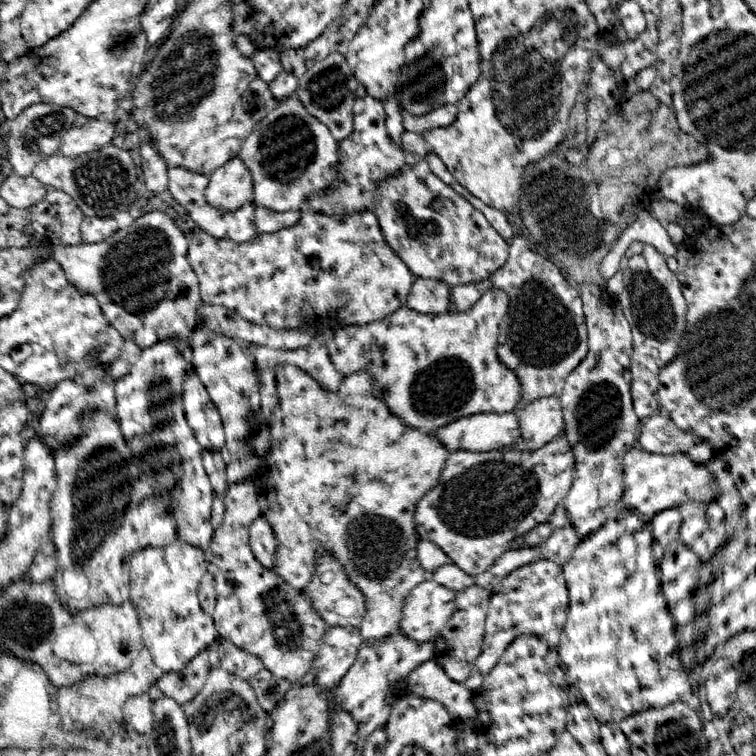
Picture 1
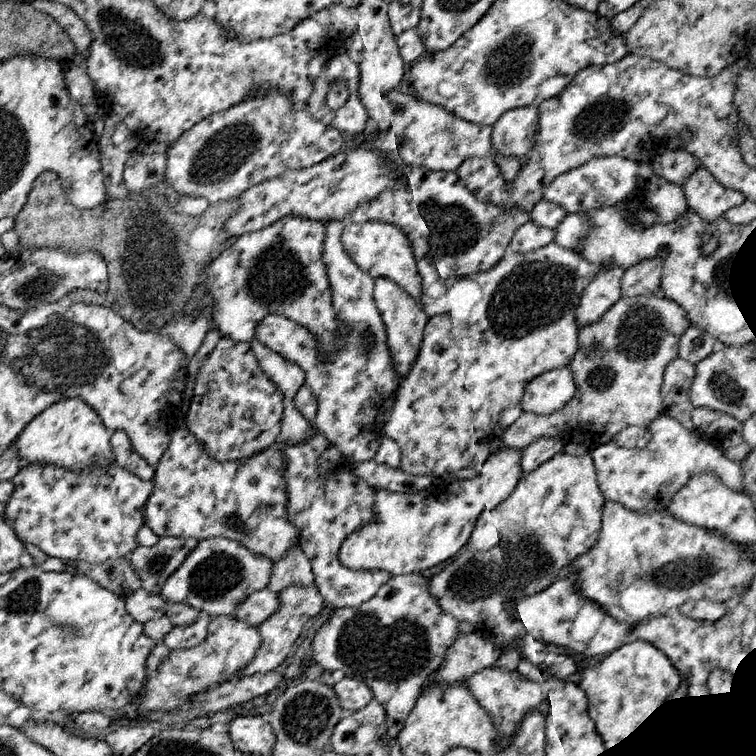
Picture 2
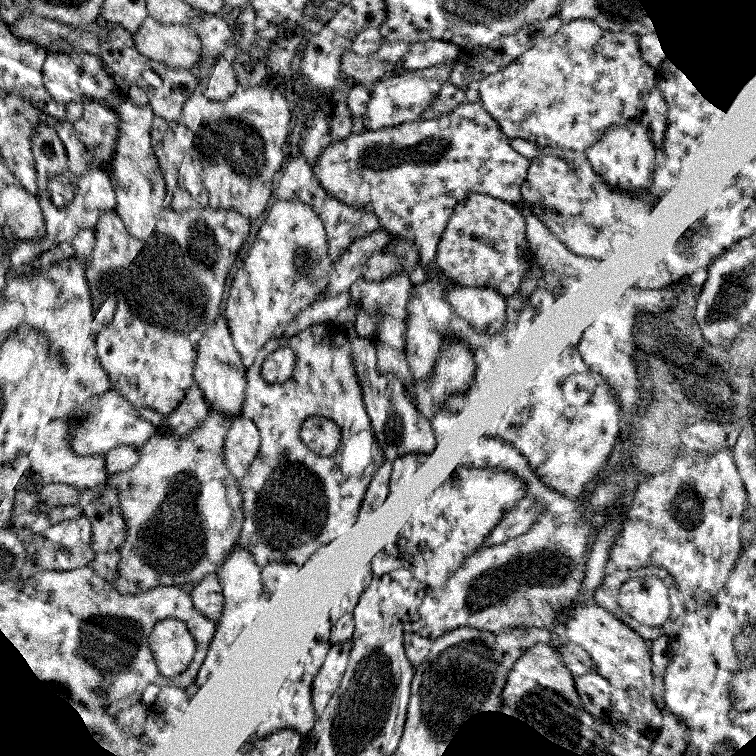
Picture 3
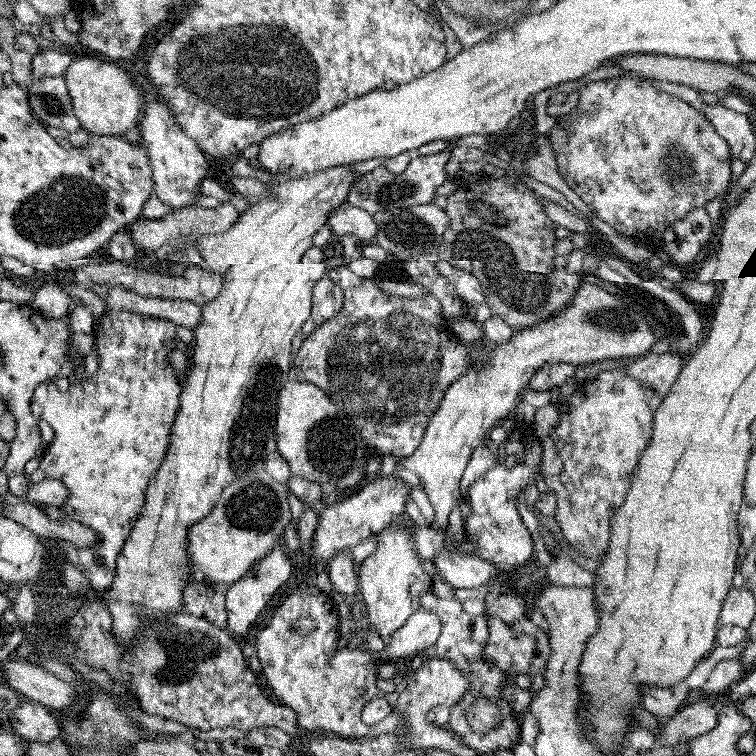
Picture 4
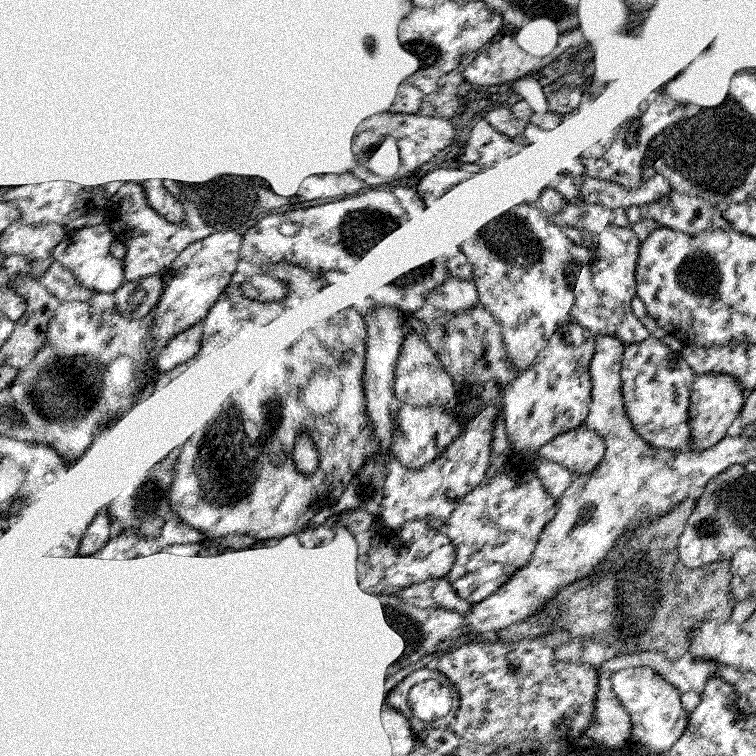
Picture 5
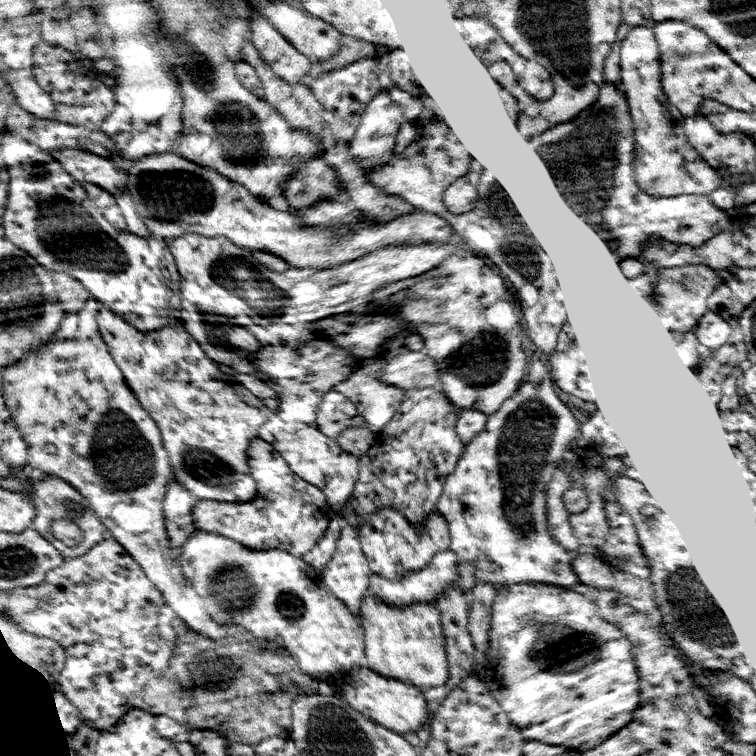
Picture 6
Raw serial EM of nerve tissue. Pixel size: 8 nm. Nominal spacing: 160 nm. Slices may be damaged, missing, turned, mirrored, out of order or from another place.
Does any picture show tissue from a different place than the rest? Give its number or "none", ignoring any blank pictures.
4

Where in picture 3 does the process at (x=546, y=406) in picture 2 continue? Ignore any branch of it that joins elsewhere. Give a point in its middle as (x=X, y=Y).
(x=243, y=441)

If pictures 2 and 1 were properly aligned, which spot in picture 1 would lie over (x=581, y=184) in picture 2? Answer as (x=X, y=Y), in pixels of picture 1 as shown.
(x=470, y=622)

